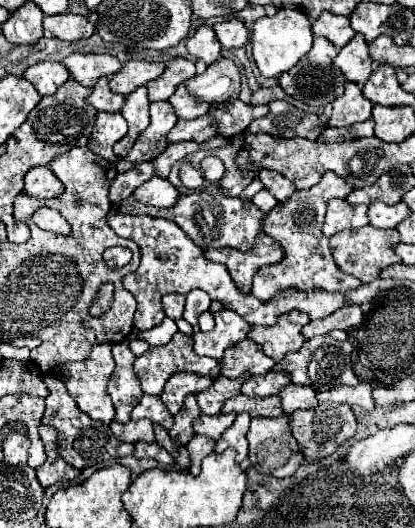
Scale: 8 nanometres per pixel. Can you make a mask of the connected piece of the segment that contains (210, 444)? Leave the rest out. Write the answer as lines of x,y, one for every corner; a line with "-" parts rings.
194,435
194,437
190,439
190,443
186,445
186,449
188,449
190,459
192,459
190,469
188,469
192,475
198,475
198,473
200,473
200,461
214,451
214,443
216,443
214,439
204,437
204,435

